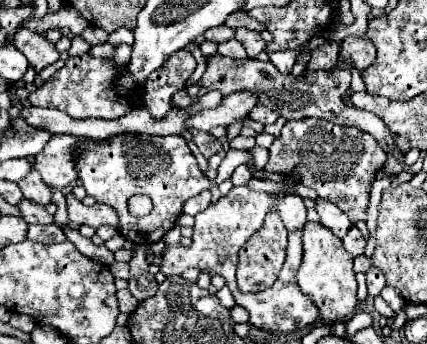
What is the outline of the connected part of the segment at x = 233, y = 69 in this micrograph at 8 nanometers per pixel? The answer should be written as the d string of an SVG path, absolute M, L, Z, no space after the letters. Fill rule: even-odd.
M215 54L215 56L207 58L207 70L195 84L203 90L219 90L223 96L249 90L249 92L257 94L259 104L269 106L273 112L277 112L279 116L283 116L287 120L317 116L317 118L325 118L325 120L341 124L341 126L361 128L361 130L369 132L375 140L385 142L387 146L395 146L395 136L389 132L387 124L379 116L373 116L371 112L361 112L357 108L349 108L341 102L341 94L351 84L349 70L337 70L335 74L319 70L319 72L305 72L301 76L293 76L293 74L283 74L275 68L275 64L261 62L257 58L235 60L229 56Z

